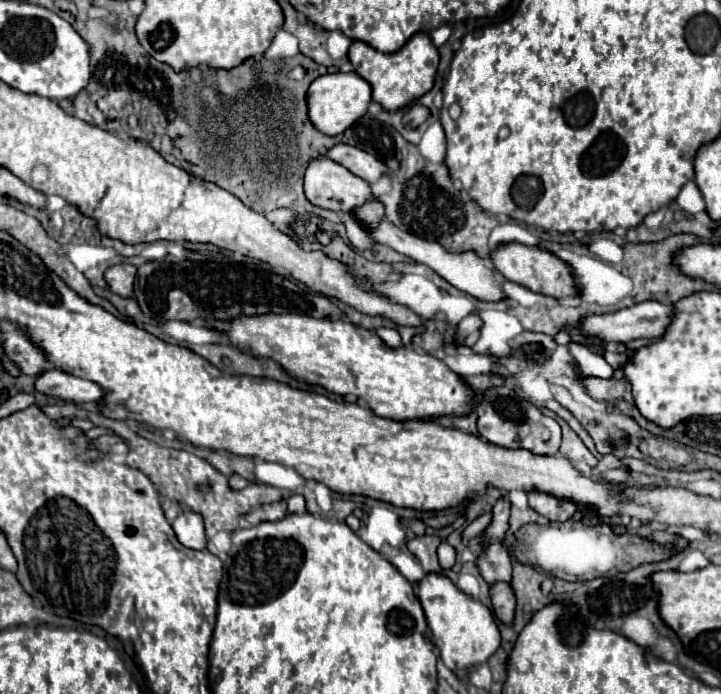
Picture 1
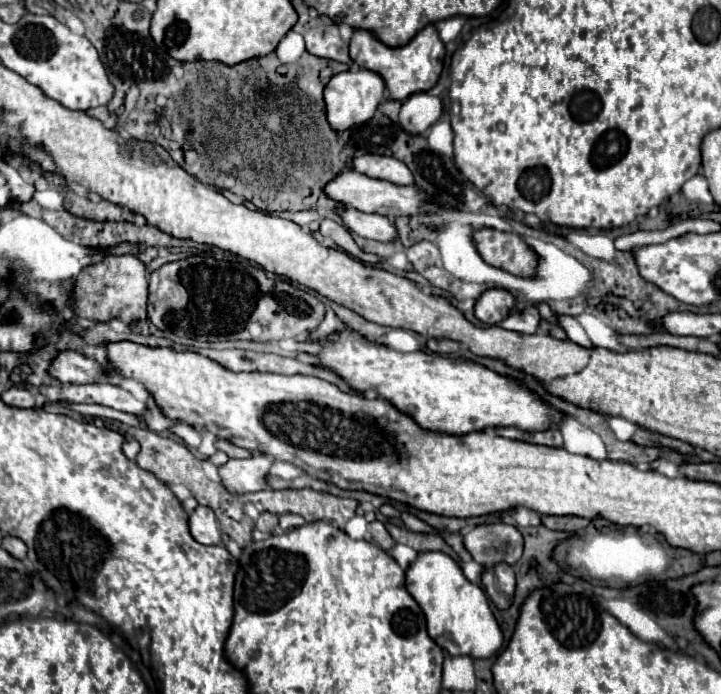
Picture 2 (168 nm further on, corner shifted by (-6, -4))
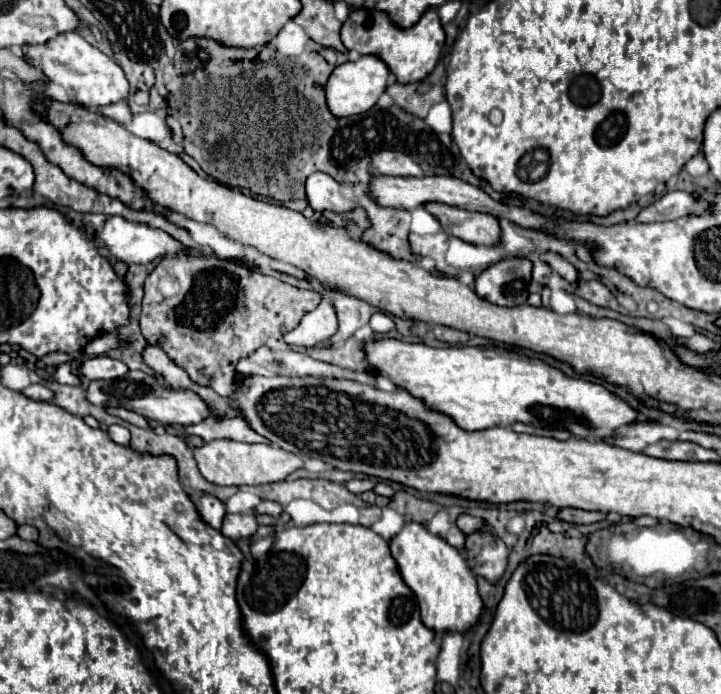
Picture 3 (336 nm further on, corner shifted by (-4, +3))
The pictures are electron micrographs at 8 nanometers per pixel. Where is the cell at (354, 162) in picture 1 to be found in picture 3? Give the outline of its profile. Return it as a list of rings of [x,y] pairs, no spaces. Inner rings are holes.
[[[392,150],[378,152],[372,156],[372,164],[380,174],[386,176],[416,176],[416,178],[424,176],[424,170],[402,152],[392,152]]]

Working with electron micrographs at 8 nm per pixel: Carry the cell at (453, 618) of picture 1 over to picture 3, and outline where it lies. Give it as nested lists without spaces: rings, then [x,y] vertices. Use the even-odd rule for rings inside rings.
[[[406,520],[402,530],[388,544],[392,556],[400,566],[404,582],[412,588],[412,592],[418,598],[422,622],[428,628],[436,632],[464,632],[478,620],[482,600],[478,596],[476,578],[454,546],[450,546],[444,538],[432,534],[424,524],[412,520]]]

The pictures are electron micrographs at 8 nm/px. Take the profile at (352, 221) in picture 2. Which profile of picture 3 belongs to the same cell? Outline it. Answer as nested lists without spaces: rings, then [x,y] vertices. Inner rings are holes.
[[[314,172],[306,178],[306,200],[314,210],[334,210],[334,212],[348,212],[354,208],[354,202],[346,200],[340,190],[338,182],[324,174],[324,172]]]

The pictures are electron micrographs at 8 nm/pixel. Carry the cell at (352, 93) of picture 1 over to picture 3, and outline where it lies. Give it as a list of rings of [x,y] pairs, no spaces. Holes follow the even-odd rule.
[[[372,54],[360,56],[360,60],[356,60],[356,62],[346,62],[346,64],[336,66],[326,84],[326,98],[328,98],[330,112],[336,118],[344,118],[344,116],[362,114],[362,112],[370,110],[378,102],[382,92],[386,90],[388,74],[390,74],[390,70],[384,64],[384,60],[380,60],[378,56],[372,56]]]

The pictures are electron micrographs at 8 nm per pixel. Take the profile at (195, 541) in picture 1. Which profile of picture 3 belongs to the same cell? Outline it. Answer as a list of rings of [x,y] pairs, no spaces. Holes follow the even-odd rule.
[[[204,494],[204,496],[200,498],[198,512],[200,512],[200,516],[202,516],[202,520],[204,520],[206,524],[210,524],[212,528],[220,530],[222,520],[224,520],[224,516],[226,516],[226,506],[224,506],[224,502],[218,500],[216,496]]]

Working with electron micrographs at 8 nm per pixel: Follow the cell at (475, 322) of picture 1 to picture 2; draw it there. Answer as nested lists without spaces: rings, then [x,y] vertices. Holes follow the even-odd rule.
[[[488,289],[476,301],[474,317],[484,325],[498,325],[514,307],[514,297],[504,289]]]

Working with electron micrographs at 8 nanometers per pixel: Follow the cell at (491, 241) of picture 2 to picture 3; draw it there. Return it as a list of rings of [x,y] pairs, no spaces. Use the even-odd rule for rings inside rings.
[[[428,202],[424,208],[440,222],[442,230],[460,240],[482,244],[482,246],[494,246],[500,238],[498,220],[494,216],[482,214],[482,212],[468,212],[462,208],[452,208],[448,204],[436,204]]]

